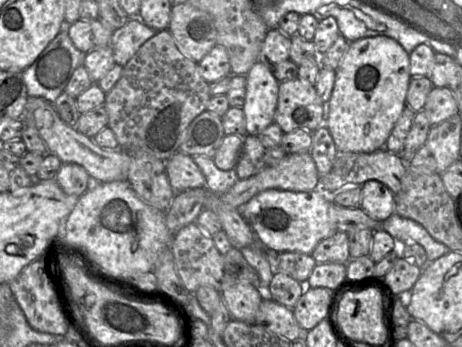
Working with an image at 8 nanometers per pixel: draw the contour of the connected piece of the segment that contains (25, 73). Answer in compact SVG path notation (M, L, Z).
M62 29L37 59L21 72L28 96L53 103L64 92L75 69L83 66L84 57L85 53L74 46L67 29Z

